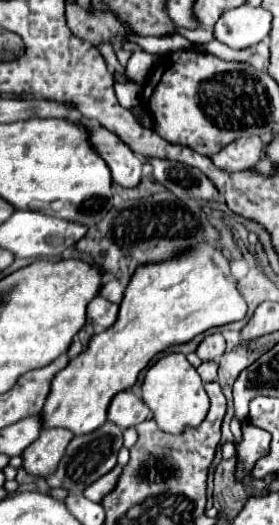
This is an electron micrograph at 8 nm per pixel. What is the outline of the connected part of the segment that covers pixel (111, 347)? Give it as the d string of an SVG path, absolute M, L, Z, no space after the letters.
M199 244L191 254L173 258L163 264L147 264L135 270L117 320L111 328L95 334L89 346L51 380L45 406L39 412L43 428L67 428L73 436L91 434L107 420L107 406L113 396L135 384L139 372L149 360L171 344L189 342L197 334L241 320L247 304L239 294L229 272L229 260L221 250Z

